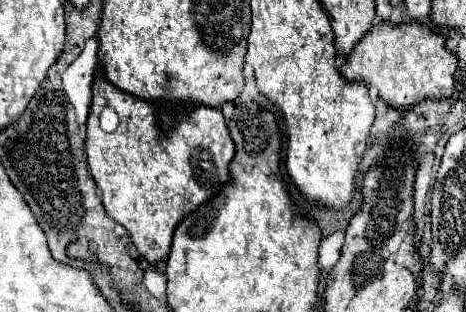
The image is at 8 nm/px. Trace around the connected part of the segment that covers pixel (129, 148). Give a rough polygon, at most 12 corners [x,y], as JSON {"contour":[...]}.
{"contour":[[99,74],[87,164],[149,264],[231,182],[219,108],[163,132]]}

